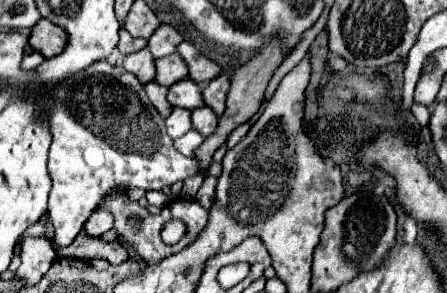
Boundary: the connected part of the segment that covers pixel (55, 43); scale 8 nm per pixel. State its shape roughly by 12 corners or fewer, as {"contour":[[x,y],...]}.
{"contour":[[49,19],[31,29],[29,43],[45,59],[67,45],[67,31]]}

